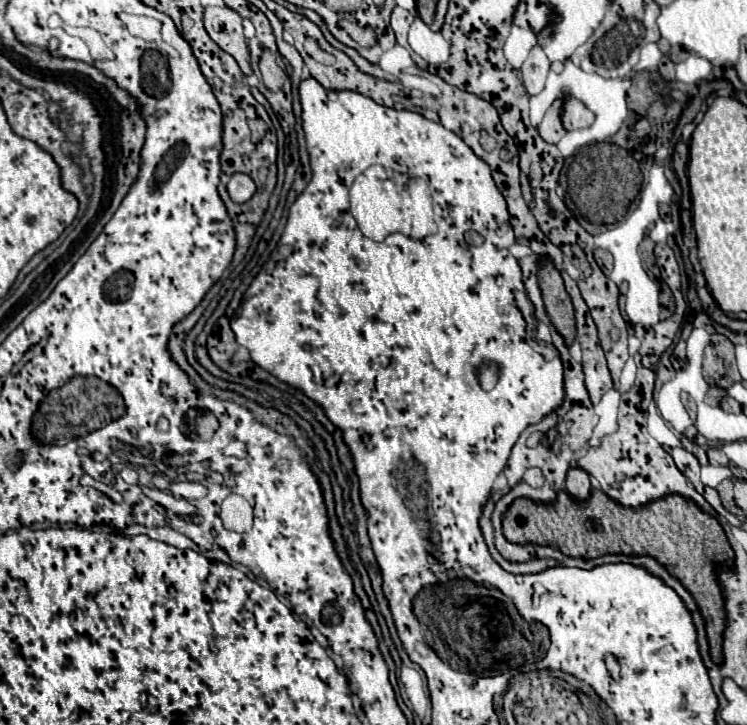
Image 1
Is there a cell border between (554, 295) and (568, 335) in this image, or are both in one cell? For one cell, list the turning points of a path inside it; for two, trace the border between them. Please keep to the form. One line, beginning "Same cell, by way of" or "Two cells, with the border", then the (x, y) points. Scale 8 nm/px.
Same cell, by way of (557, 315)

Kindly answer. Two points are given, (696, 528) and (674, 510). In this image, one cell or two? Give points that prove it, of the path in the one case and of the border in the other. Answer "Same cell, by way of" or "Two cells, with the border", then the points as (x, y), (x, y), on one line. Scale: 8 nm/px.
Same cell, by way of (687, 523)

